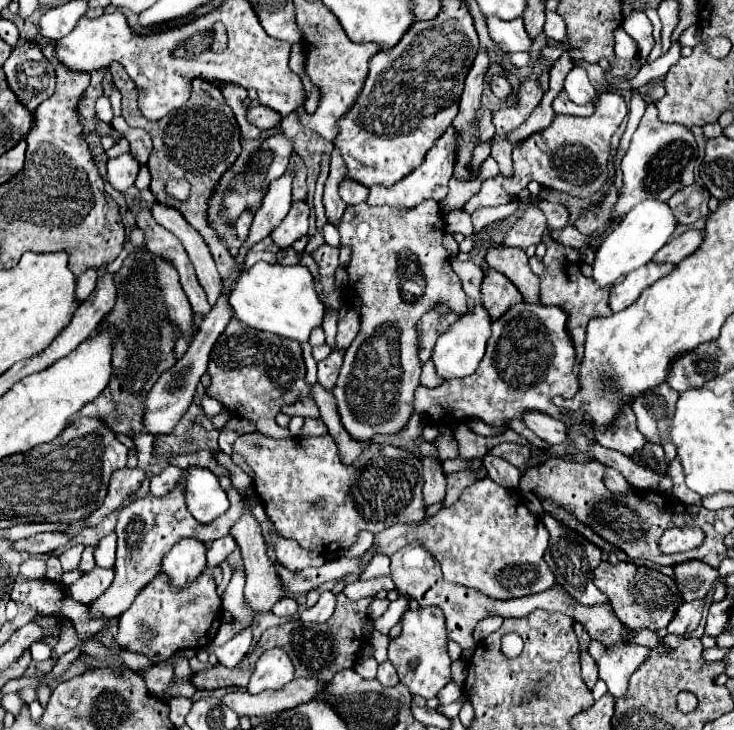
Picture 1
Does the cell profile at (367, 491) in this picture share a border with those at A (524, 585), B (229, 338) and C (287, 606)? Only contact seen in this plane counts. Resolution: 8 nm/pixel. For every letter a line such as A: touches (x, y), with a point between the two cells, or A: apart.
A: touches (399, 522)
B: touches (339, 449)
C: apart

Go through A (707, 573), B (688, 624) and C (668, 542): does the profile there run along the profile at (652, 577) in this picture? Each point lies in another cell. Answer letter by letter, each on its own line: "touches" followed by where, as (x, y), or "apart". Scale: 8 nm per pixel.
A: touches (679, 589)
B: touches (674, 616)
C: apart

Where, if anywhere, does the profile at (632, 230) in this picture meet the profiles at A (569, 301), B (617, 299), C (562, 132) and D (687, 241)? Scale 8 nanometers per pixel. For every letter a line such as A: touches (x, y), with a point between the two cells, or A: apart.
A: touches (600, 284)
B: touches (634, 269)
C: apart
D: touches (662, 247)

